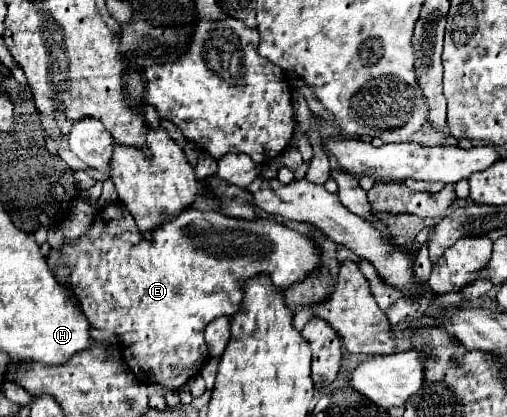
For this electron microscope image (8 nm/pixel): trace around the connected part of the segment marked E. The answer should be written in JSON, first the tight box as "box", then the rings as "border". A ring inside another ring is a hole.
{"box":[48,204,320,388],"border":[[[122,204],[116,208],[116,214],[122,210],[122,218],[106,220],[106,216],[98,216],[86,236],[76,242],[64,242],[62,252],[52,250],[48,264],[72,266],[70,290],[78,298],[90,326],[110,330],[122,340],[122,356],[144,384],[180,388],[200,372],[200,366],[208,358],[204,328],[218,316],[232,318],[242,310],[242,282],[264,274],[270,276],[272,284],[284,294],[290,286],[302,282],[320,266],[320,248],[308,234],[300,234],[270,218],[240,220],[218,212],[190,208],[164,222],[156,232],[142,234],[138,226],[134,226],[134,218],[128,210]]]}

